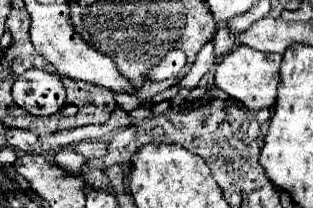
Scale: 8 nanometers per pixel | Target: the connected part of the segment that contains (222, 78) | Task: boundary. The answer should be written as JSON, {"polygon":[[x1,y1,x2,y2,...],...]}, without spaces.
{"polygon":[[246,45,234,47,216,67,216,87,226,91,230,97,242,101,250,111,268,109,276,101,276,89,280,83,278,67,282,63,282,55,270,55,256,49,250,49]]}

